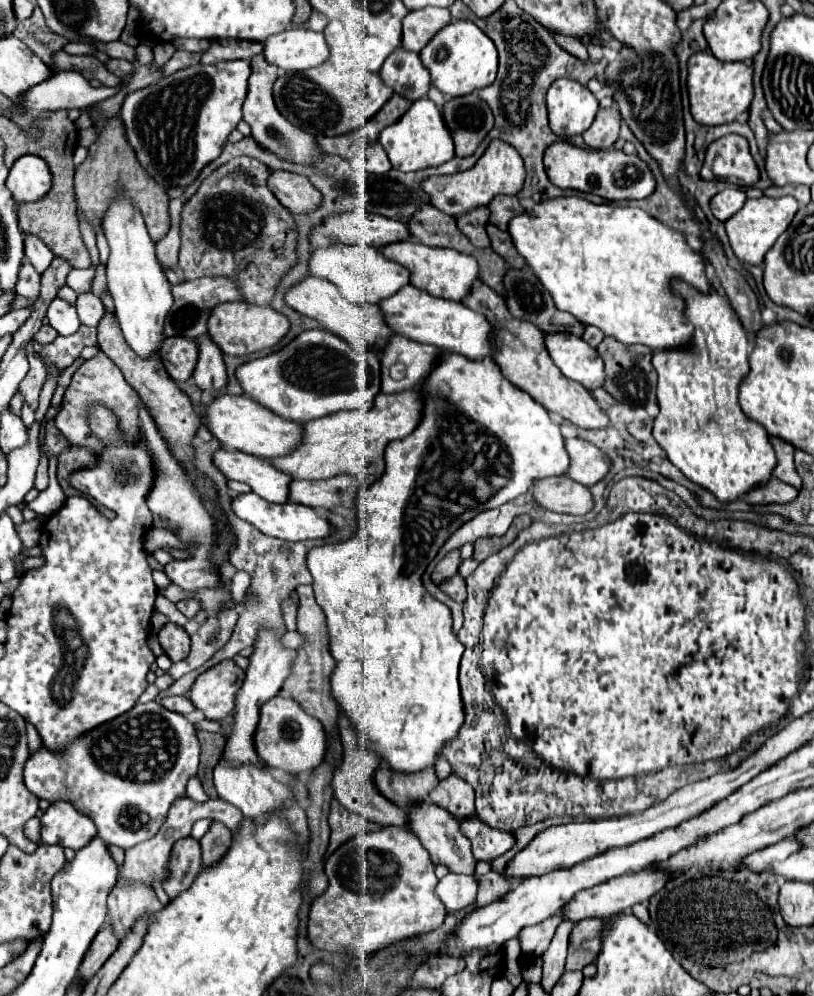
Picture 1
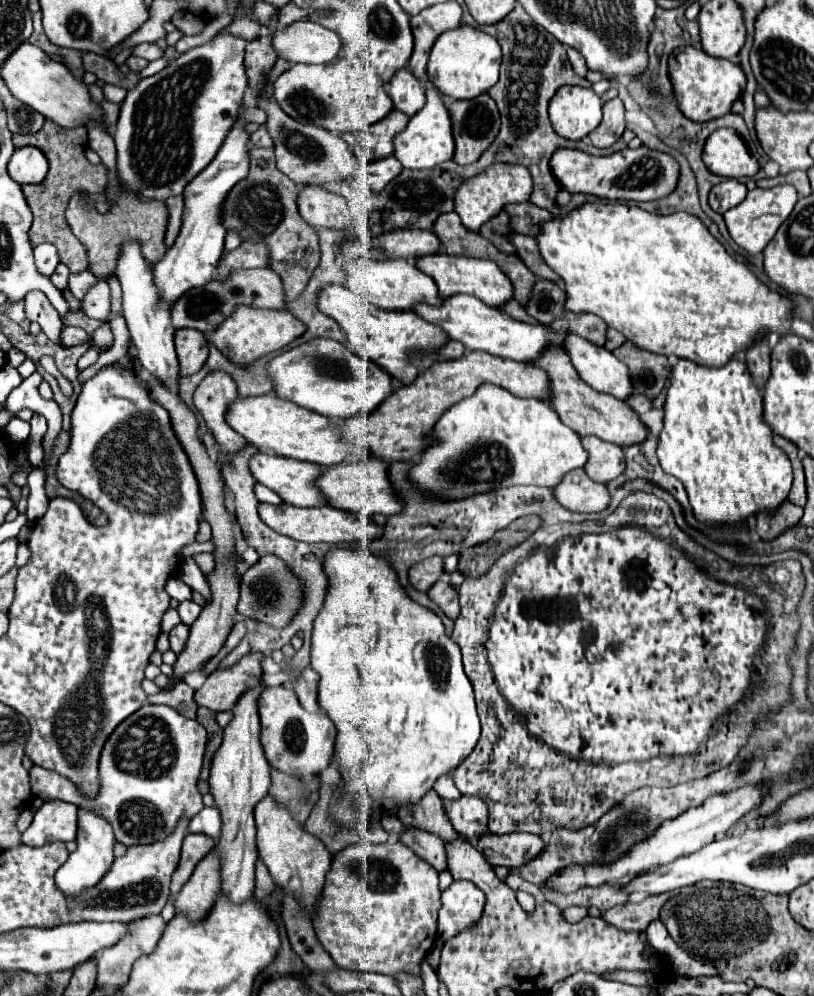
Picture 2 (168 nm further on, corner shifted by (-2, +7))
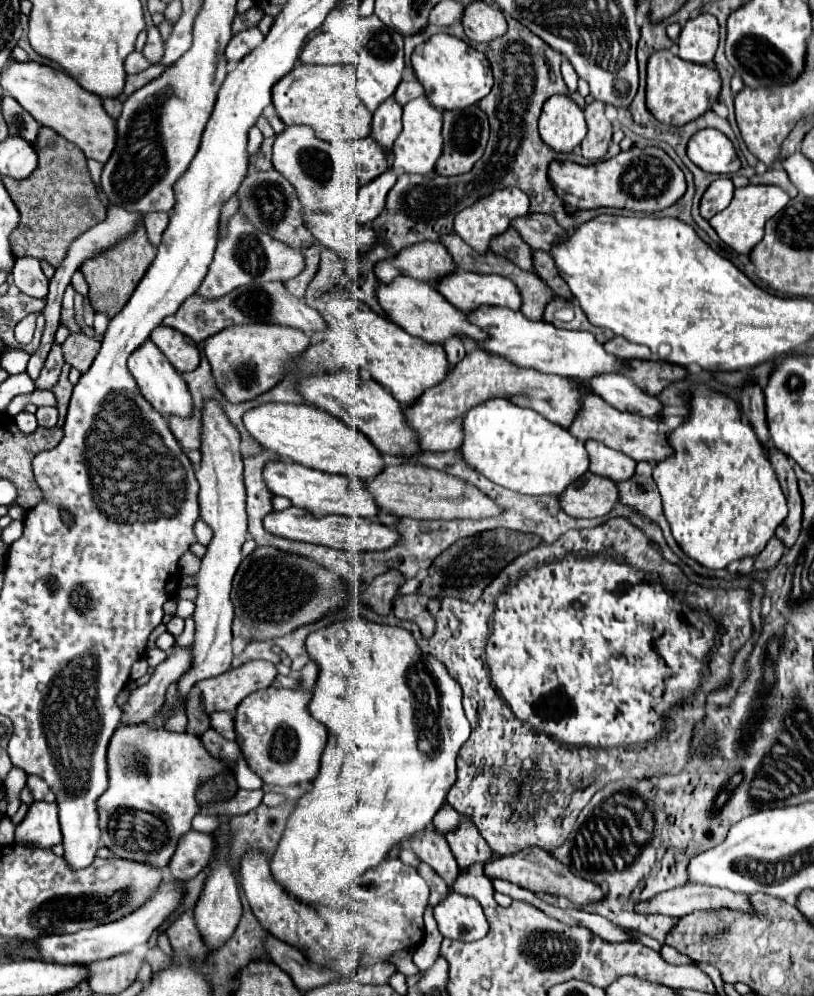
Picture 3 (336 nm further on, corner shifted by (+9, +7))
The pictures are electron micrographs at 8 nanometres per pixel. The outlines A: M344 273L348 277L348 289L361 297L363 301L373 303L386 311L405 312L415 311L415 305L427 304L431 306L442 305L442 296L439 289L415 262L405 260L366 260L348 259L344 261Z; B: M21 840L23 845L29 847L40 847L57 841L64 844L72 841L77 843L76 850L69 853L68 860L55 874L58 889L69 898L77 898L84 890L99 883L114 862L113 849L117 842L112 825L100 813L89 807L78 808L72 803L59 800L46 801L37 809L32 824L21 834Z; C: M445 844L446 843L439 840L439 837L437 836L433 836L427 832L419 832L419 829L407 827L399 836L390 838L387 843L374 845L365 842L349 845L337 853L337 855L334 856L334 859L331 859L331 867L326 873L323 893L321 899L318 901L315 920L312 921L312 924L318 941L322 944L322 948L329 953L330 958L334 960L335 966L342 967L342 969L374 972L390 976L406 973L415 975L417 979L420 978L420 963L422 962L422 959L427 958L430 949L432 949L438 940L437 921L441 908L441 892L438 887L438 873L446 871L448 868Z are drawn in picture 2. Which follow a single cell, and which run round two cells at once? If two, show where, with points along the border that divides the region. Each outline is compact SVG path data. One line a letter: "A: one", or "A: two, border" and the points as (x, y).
A: one
B: two, border (78, 808), (77, 824), (75, 840)
C: two, border (395, 838), (430, 864), (435, 870), (439, 871)

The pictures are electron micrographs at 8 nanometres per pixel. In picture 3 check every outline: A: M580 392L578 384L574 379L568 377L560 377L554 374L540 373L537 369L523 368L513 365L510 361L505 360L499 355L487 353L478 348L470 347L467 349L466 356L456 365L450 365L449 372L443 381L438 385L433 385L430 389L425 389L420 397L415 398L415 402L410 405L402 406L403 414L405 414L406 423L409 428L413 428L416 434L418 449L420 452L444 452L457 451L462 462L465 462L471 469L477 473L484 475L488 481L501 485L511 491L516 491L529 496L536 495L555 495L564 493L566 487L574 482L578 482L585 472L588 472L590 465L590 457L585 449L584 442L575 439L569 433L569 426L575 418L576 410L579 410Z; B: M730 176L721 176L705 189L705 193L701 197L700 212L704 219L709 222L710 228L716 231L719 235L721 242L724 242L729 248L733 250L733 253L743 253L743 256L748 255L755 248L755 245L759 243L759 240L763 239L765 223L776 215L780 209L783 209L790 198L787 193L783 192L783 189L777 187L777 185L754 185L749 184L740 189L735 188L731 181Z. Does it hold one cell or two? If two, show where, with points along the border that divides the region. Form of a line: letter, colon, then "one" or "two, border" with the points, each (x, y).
A: two, border (567, 429), (507, 397), (495, 396), (475, 404), (463, 415), (462, 441), (457, 451)
B: two, border (735, 188), (730, 203), (708, 220)

